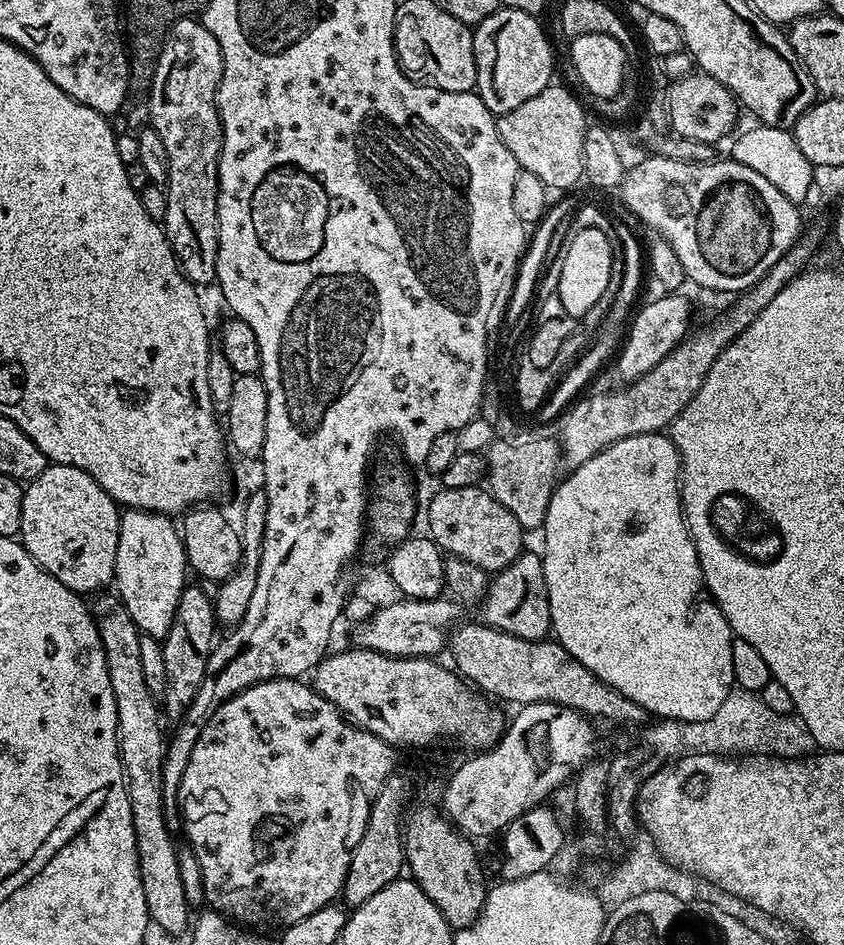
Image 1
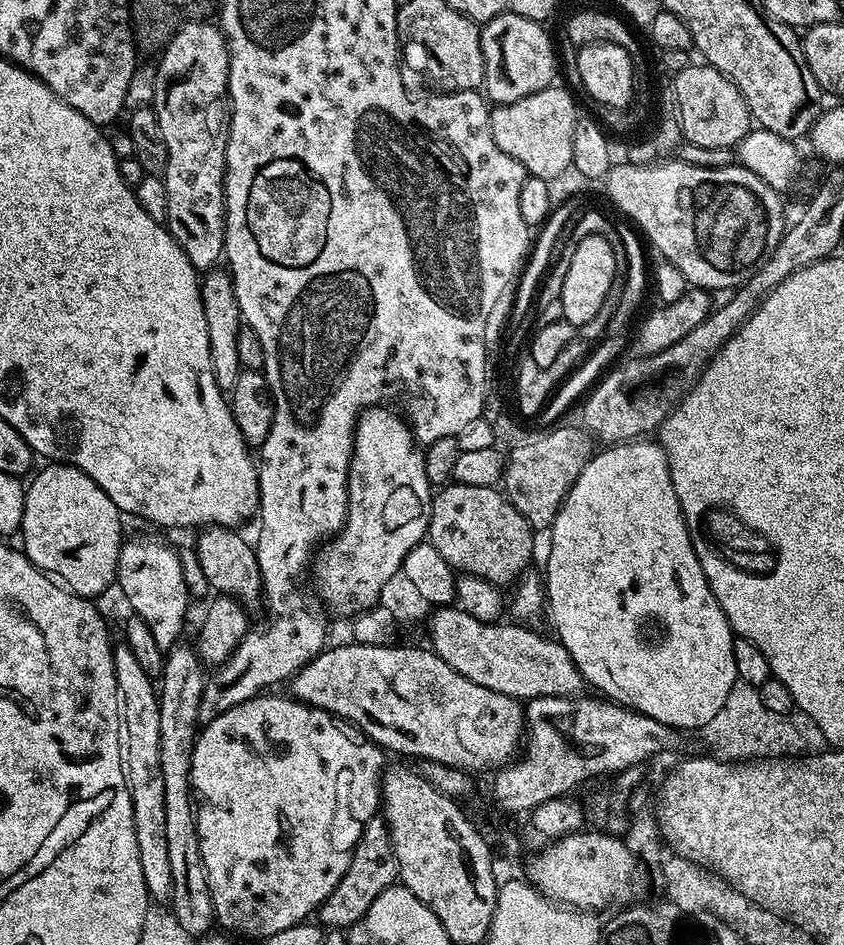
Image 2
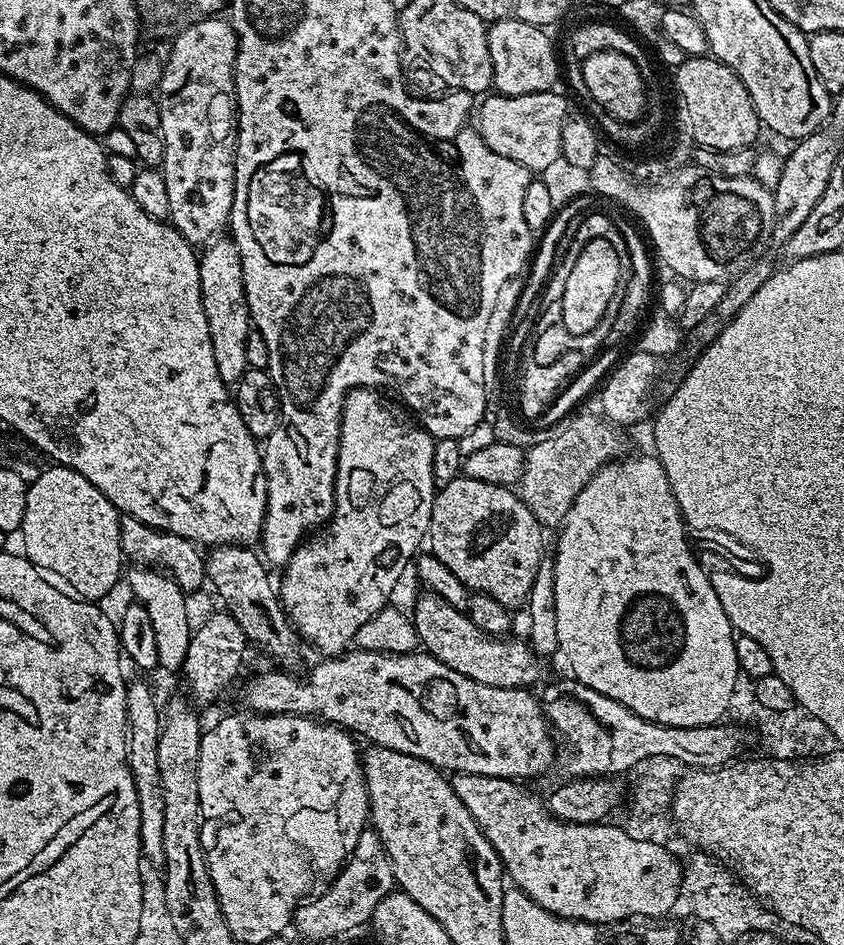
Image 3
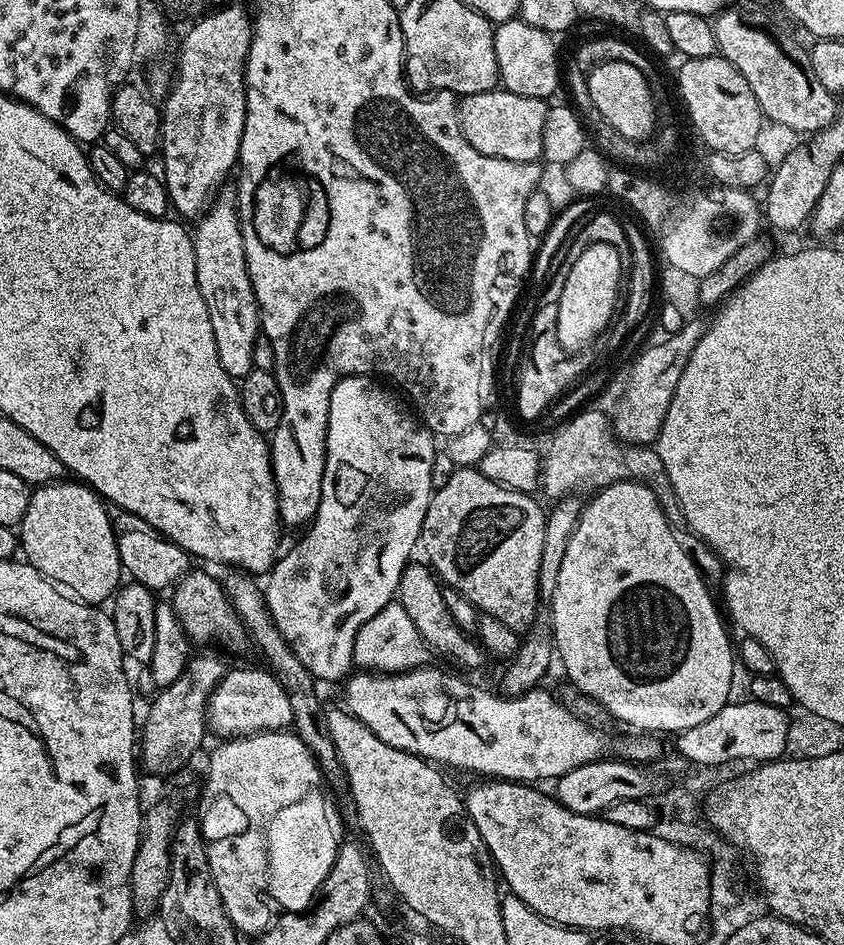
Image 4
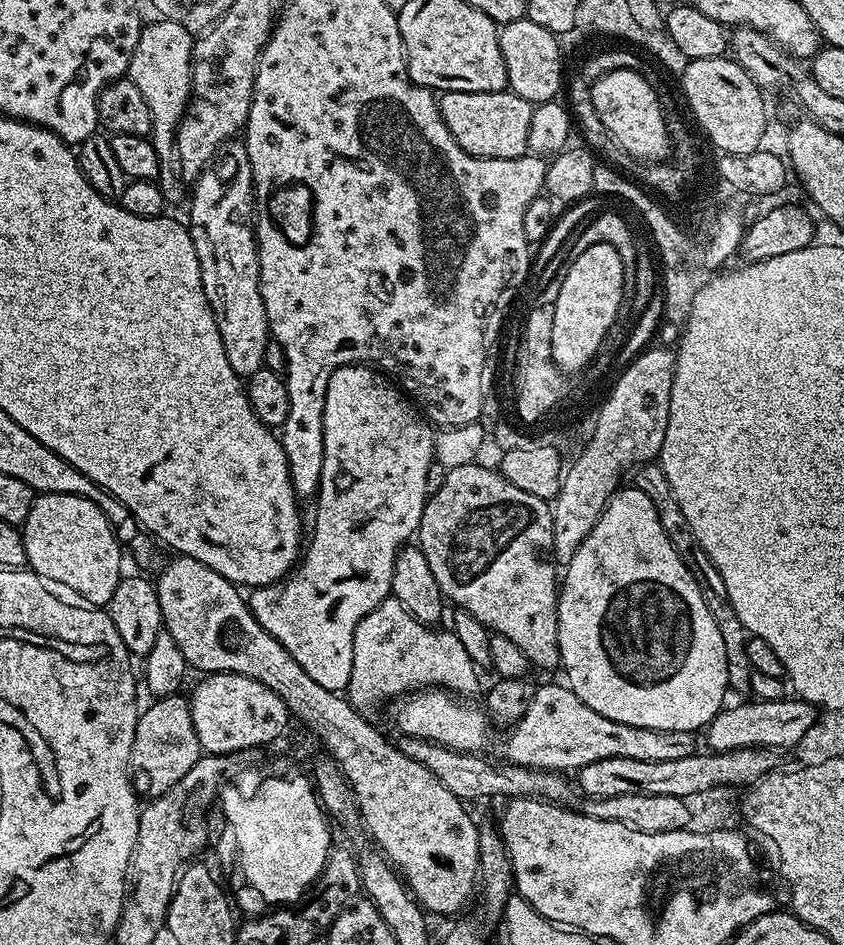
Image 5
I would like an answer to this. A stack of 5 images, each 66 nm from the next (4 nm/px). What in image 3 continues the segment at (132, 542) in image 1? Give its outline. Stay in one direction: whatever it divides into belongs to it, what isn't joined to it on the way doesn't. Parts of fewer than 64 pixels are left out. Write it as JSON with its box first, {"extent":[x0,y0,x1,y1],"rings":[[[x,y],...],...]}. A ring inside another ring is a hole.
{"extent":[126,566,194,673],"rings":[[[136,566],[126,576],[128,588],[133,592],[135,603],[144,607],[150,614],[150,623],[154,626],[154,643],[158,646],[158,665],[168,672],[179,673],[184,667],[186,650],[190,650],[190,638],[194,631],[193,621],[188,621],[186,593],[176,584],[171,575],[152,566]]]}

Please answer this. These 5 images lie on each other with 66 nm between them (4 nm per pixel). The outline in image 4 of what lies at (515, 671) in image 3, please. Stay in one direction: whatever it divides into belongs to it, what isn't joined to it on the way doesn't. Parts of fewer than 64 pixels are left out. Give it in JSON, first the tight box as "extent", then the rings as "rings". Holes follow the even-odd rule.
{"extent":[396,562,486,668],"rings":[[[409,562],[402,570],[400,585],[396,588],[398,602],[410,614],[410,622],[418,629],[418,634],[428,644],[433,653],[445,656],[464,668],[480,668],[486,659],[486,652],[483,647],[469,633],[460,629],[454,618],[451,617],[450,609],[446,606],[443,597],[444,588],[435,572],[427,563]],[[473,640],[473,641],[472,641]]]}

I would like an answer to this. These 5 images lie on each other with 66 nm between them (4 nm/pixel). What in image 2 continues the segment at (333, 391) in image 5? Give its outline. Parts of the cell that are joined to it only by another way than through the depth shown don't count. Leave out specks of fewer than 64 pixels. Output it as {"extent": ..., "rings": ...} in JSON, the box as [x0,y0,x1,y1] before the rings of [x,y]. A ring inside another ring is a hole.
{"extent":[310,406,433,617],"rings":[[[388,406],[365,408],[356,420],[356,433],[352,435],[352,461],[348,467],[348,517],[339,533],[313,555],[310,565],[310,580],[312,576],[316,583],[314,591],[333,617],[355,617],[379,601],[382,586],[394,574],[401,572],[406,554],[427,537],[433,495],[433,485],[426,478],[424,448],[416,443],[407,420],[399,411]]]}

